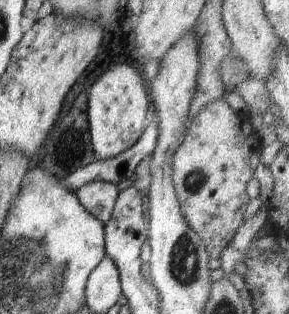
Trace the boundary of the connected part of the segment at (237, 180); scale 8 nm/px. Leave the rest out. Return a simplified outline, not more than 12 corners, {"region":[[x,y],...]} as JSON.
{"region":[[224,97],[187,126],[172,183],[210,257],[244,223],[262,148]]}

